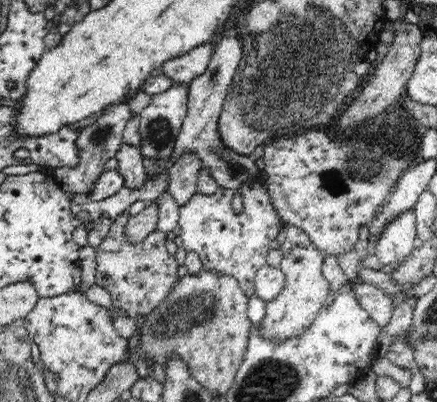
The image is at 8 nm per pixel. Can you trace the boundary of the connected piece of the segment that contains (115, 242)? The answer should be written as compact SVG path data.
M128 211L119 213L113 221L97 250L97 273L95 283L109 291L112 297L112 311L120 309L130 318L136 315L147 315L165 299L179 276L175 256L170 255L165 248L167 234L157 229L153 230L143 241L131 244L126 239L124 227L130 214Z

